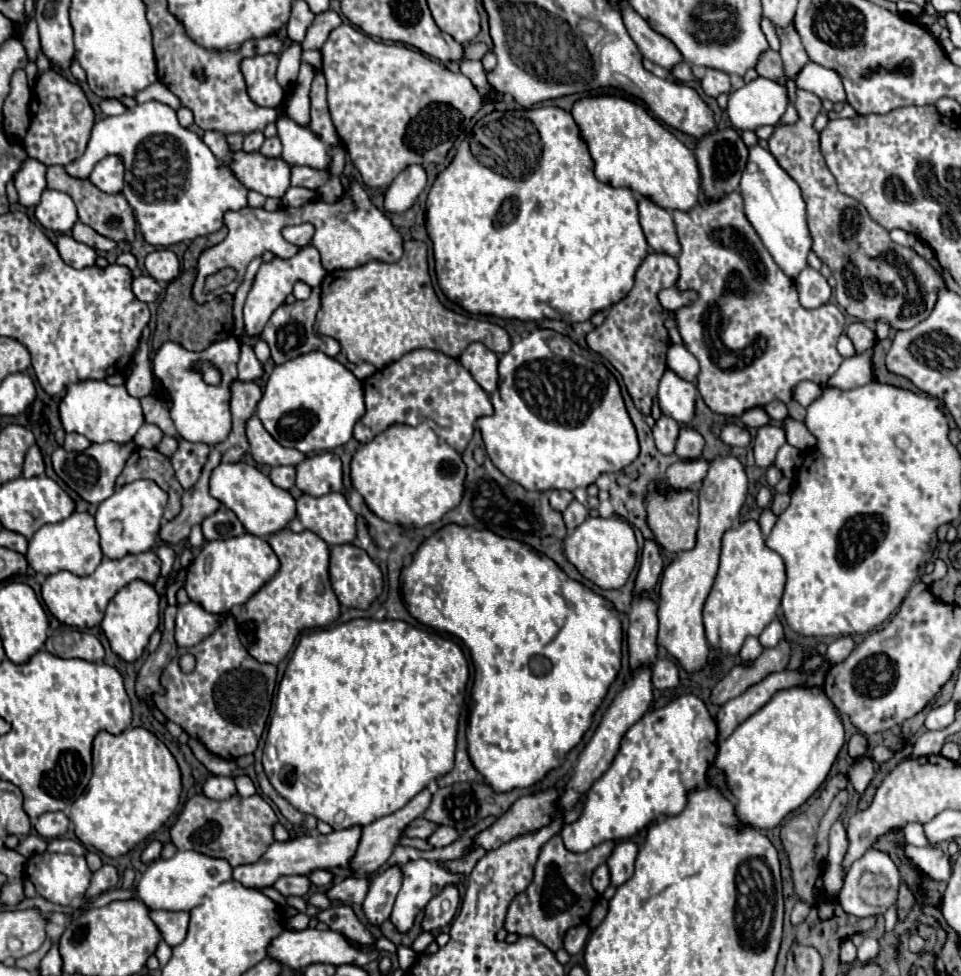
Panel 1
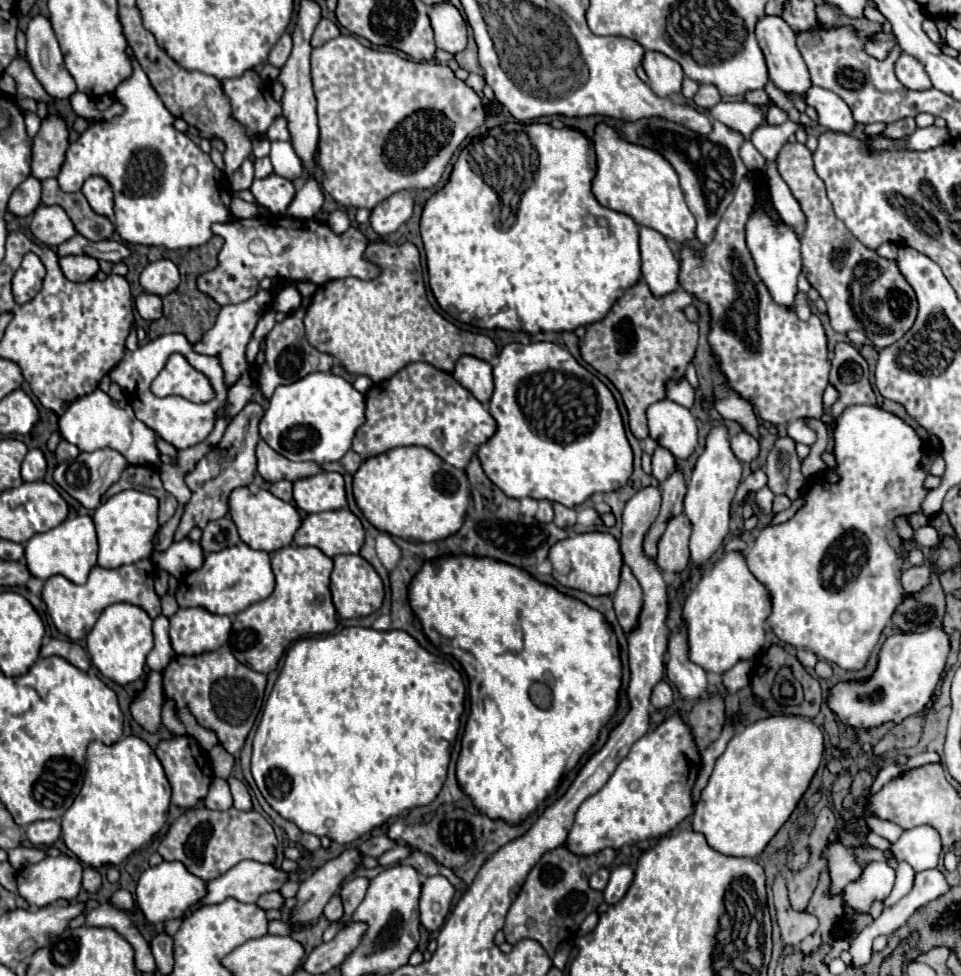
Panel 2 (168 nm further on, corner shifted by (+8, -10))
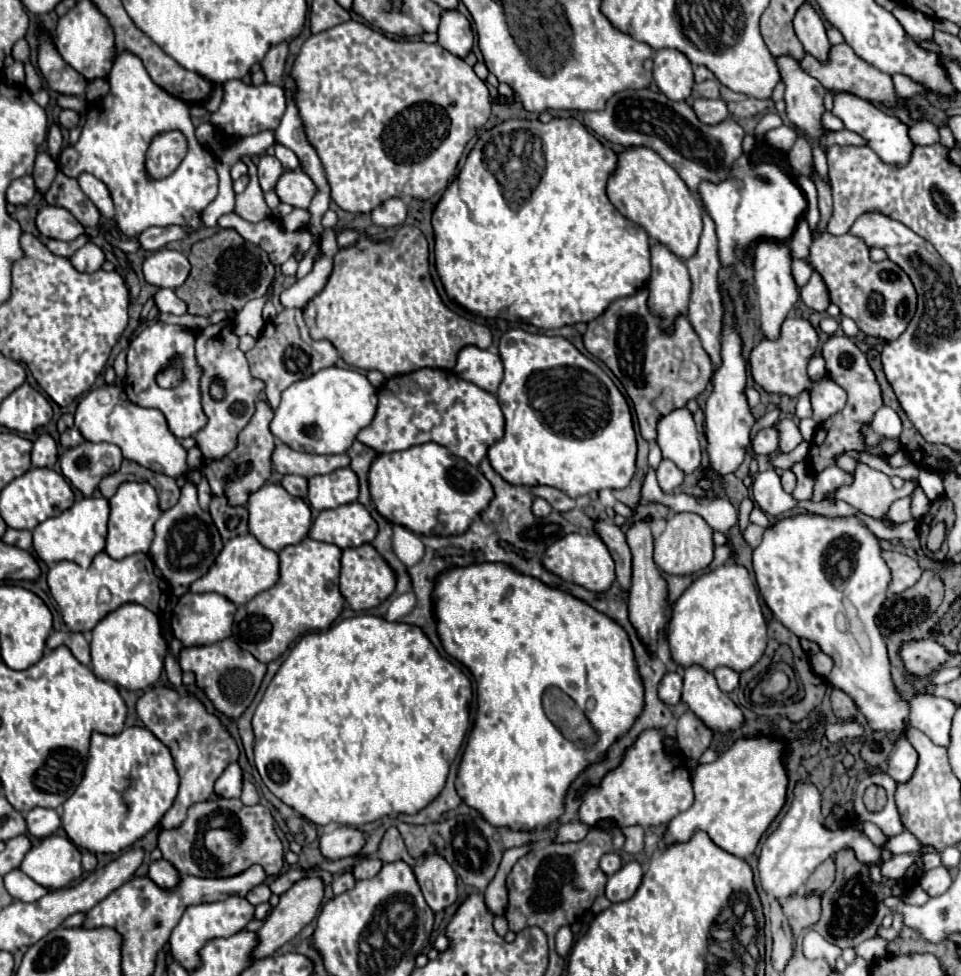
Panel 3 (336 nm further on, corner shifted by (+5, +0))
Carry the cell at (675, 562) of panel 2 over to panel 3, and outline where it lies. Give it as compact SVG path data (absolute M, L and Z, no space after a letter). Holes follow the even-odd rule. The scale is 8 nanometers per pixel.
M681 512L675 514L669 522L665 532L655 538L655 562L667 574L693 574L703 570L713 560L713 532L707 522L699 514Z

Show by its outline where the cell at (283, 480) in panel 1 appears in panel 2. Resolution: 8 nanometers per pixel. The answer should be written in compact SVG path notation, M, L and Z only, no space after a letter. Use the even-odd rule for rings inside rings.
M288 480L274 482L274 484L270 486L270 492L272 492L274 496L278 496L280 500L284 500L284 502L292 502L292 482L288 482Z

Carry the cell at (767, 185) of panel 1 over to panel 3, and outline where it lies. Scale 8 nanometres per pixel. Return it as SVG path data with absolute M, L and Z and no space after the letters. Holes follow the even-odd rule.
M759 240L753 248L753 268L755 268L755 290L759 298L759 324L763 334L769 338L779 336L779 326L783 318L789 314L789 310L799 300L799 288L795 284L795 278L791 274L791 246L787 242L775 242L775 240Z

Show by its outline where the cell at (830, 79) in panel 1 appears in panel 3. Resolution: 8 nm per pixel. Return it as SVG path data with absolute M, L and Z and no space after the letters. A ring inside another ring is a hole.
M835 92L833 94L833 110L831 110L843 124L847 130L853 130L857 134L861 134L869 146L879 154L879 158L887 164L897 164L897 166L903 166L907 164L909 156L911 156L911 150L913 150L913 144L909 140L909 134L907 134L907 126L893 118L893 116L887 116L885 112L881 112L879 108L875 108L871 102L855 96L855 94L849 94L849 92Z

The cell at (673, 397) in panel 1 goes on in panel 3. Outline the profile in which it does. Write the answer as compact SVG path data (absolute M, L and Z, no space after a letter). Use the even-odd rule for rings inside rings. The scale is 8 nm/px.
M677 408L659 418L657 444L663 458L675 462L685 474L695 472L701 466L699 432L693 414L687 408Z

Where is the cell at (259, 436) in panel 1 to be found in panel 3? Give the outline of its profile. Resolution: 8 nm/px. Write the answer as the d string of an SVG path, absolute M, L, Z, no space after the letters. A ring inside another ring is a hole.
M283 442L275 444L271 462L273 462L273 468L279 474L297 474L297 476L303 476L303 478L311 478L311 476L317 476L317 474L329 474L331 470L349 466L347 454L319 456L319 454L295 452Z

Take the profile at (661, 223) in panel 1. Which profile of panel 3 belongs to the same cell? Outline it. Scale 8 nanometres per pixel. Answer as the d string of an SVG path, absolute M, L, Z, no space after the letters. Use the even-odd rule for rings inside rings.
M653 242L651 246L651 278L649 278L649 306L653 314L663 318L669 328L677 314L687 312L691 294L691 278L685 262L675 258L667 246Z

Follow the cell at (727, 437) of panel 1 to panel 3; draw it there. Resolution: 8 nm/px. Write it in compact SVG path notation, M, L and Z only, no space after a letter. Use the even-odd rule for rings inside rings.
M765 428L765 430L759 430L755 434L755 438L751 440L751 448L755 454L775 454L777 452L777 438L779 434L773 430L773 428Z

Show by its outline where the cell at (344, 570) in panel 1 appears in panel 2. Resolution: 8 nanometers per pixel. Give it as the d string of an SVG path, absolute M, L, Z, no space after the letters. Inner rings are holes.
M334 556L334 570L330 580L332 600L340 618L360 618L376 612L384 600L384 584L376 570L362 556Z

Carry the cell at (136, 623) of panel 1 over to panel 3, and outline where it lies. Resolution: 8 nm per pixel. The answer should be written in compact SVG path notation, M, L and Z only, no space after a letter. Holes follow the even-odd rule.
M135 602L119 606L101 618L91 634L91 669L97 678L127 690L143 690L161 676L165 640L161 634L159 616L145 606Z

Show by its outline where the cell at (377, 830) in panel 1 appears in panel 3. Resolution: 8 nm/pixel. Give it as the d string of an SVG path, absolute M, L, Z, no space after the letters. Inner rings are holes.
M307 876L307 878L297 880L285 894L281 894L279 904L271 910L271 914L265 918L265 926L257 932L259 934L259 946L253 950L255 960L273 956L273 952L277 948L281 948L293 936L297 936L307 924L311 924L311 920L317 916L317 912L323 904L323 888L325 888L325 884L321 878Z

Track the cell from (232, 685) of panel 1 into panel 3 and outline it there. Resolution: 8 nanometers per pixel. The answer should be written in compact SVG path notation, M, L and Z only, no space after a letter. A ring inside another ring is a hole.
M225 638L221 642L209 644L209 646L197 646L197 648L183 648L179 652L179 666L183 672L195 674L195 684L205 692L205 696L211 700L211 704L225 714L227 718L237 720L253 702L261 680L265 676L265 664L255 660L249 652L241 650L233 640Z

